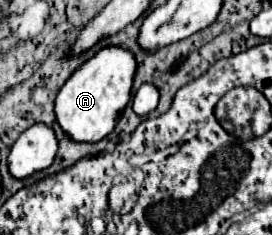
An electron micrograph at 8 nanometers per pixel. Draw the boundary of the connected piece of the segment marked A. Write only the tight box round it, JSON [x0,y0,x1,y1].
[56,45,136,143]

